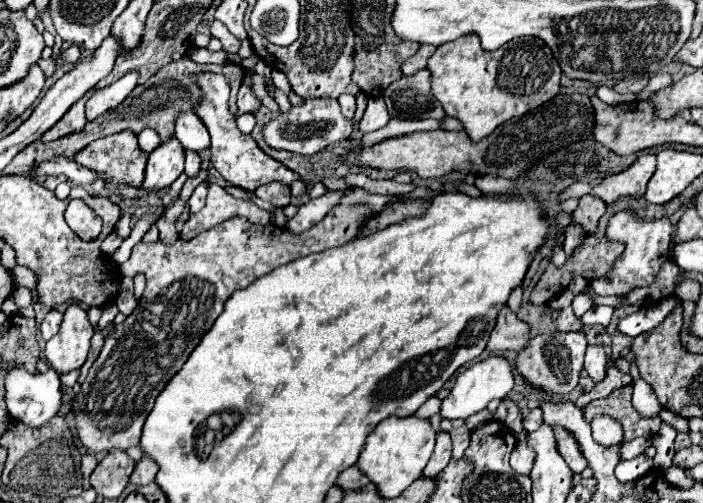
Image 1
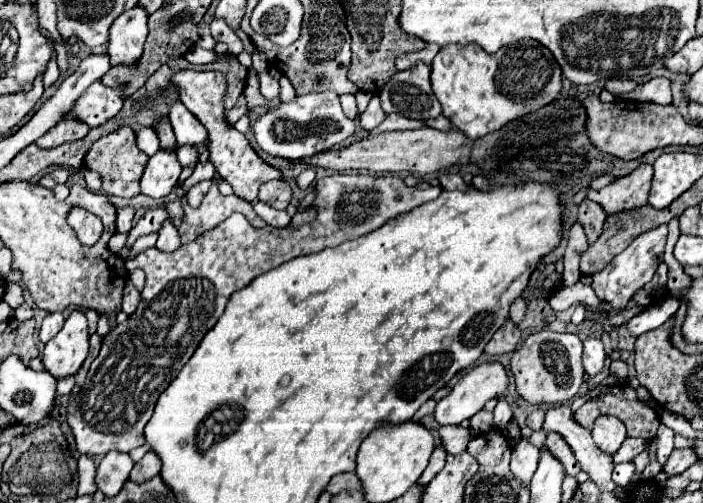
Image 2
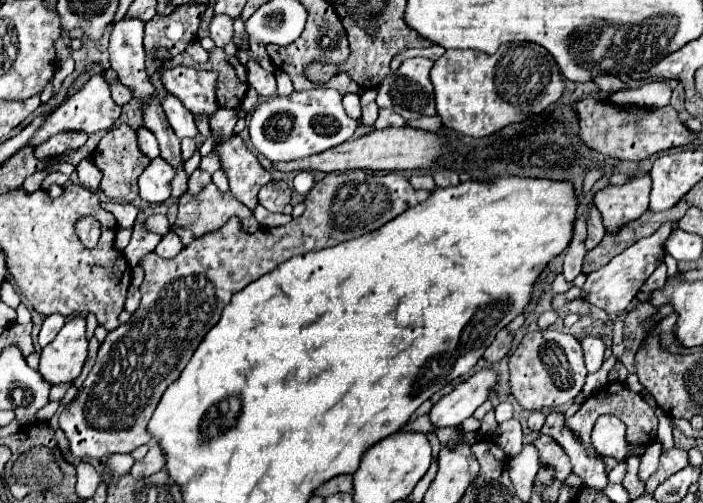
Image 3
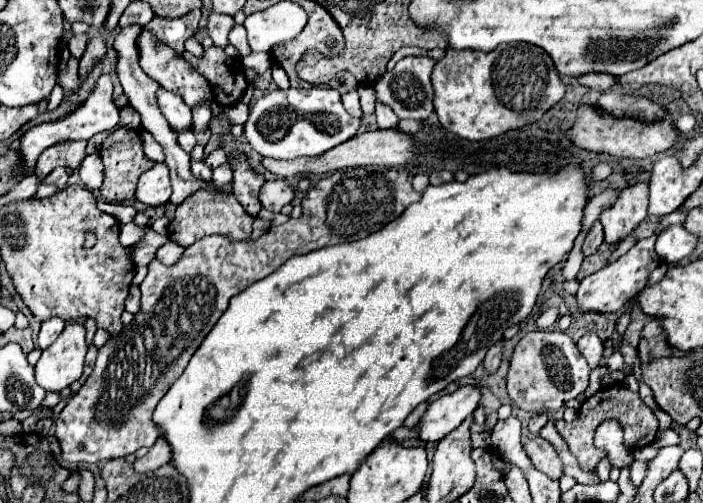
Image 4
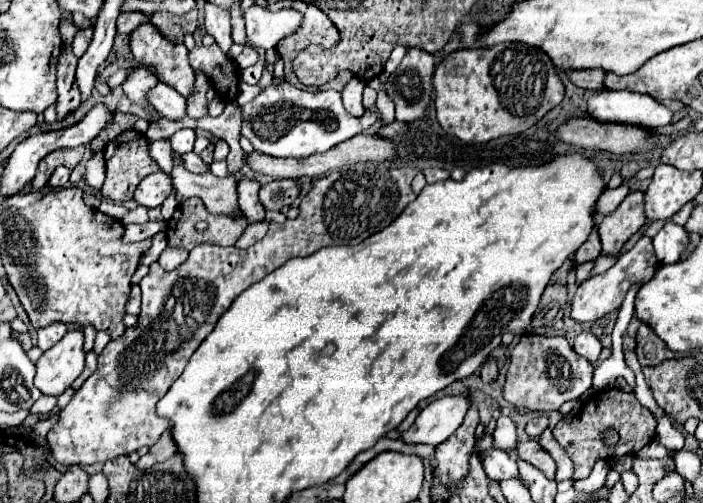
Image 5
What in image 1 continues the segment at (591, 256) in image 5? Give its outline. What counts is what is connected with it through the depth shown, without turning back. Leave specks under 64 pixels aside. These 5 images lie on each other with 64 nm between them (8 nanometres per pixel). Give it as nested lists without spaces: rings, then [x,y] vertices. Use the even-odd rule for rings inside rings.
[[[582,196],[578,208],[572,214],[572,220],[578,222],[586,234],[594,234],[598,228],[598,220],[604,216],[606,204],[602,200],[596,200],[596,196]]]

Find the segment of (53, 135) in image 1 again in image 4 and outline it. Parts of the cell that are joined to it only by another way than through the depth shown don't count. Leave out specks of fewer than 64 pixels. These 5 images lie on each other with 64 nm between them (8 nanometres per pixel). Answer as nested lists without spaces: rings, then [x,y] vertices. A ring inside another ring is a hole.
[[[82,140],[76,144],[56,144],[56,148],[48,148],[48,152],[40,154],[34,174],[38,176],[38,180],[44,180],[58,166],[76,170],[84,160],[84,156],[86,156],[86,142]]]

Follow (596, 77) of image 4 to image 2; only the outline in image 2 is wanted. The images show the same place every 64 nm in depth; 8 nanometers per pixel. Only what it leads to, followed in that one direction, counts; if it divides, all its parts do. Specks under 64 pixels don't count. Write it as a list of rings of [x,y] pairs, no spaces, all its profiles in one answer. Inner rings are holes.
[[[610,78],[610,80],[606,80],[604,88],[616,96],[616,94],[624,94],[624,92],[634,90],[634,88],[636,88],[636,82],[632,82],[632,80],[622,80],[622,78]]]

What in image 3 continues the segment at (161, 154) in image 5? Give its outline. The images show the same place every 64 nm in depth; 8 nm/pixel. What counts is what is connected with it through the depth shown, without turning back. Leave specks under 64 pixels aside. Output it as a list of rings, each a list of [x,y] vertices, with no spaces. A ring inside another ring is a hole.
[[[138,130],[138,146],[140,146],[140,150],[150,158],[150,160],[154,160],[154,158],[158,158],[160,156],[160,150],[158,150],[158,144],[156,144],[156,138],[148,132],[148,130]]]

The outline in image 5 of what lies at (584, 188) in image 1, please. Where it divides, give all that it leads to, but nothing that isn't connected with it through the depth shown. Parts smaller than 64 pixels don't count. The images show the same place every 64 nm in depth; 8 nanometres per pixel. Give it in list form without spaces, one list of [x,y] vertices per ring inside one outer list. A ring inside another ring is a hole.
[[[630,192],[626,200],[608,216],[604,216],[598,226],[602,256],[618,256],[630,236],[634,236],[640,226],[644,226],[644,194]]]

